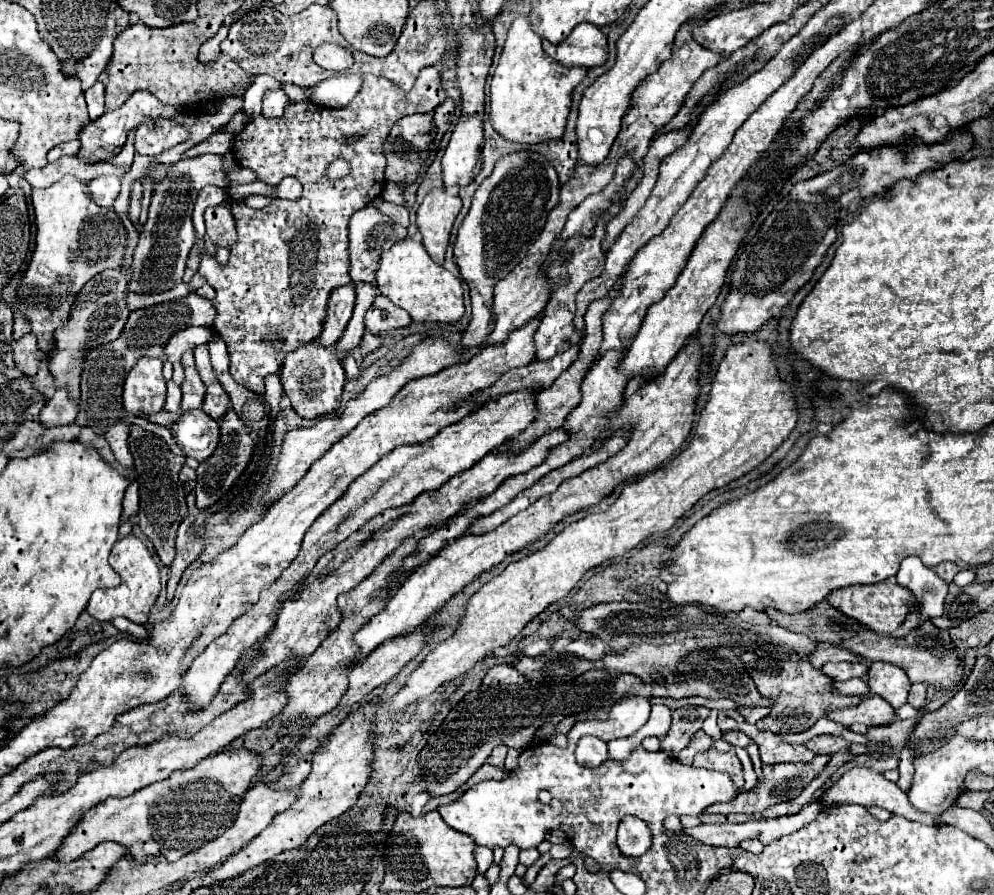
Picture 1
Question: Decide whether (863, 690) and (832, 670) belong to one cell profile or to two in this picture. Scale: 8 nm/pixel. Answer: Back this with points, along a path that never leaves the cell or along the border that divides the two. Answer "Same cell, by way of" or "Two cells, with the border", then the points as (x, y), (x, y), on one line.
Two cells, with the border (833, 682), (848, 681), (853, 677), (860, 677), (865, 679)

